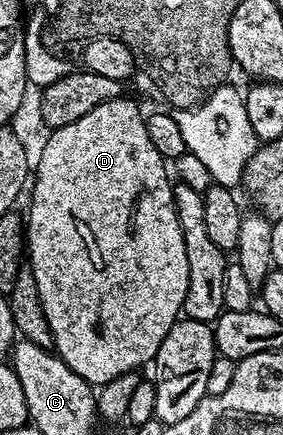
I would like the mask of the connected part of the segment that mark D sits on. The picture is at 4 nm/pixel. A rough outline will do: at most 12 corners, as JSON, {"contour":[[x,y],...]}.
{"contour":[[122,96],[50,134],[25,257],[93,387],[150,366],[189,255]]}

